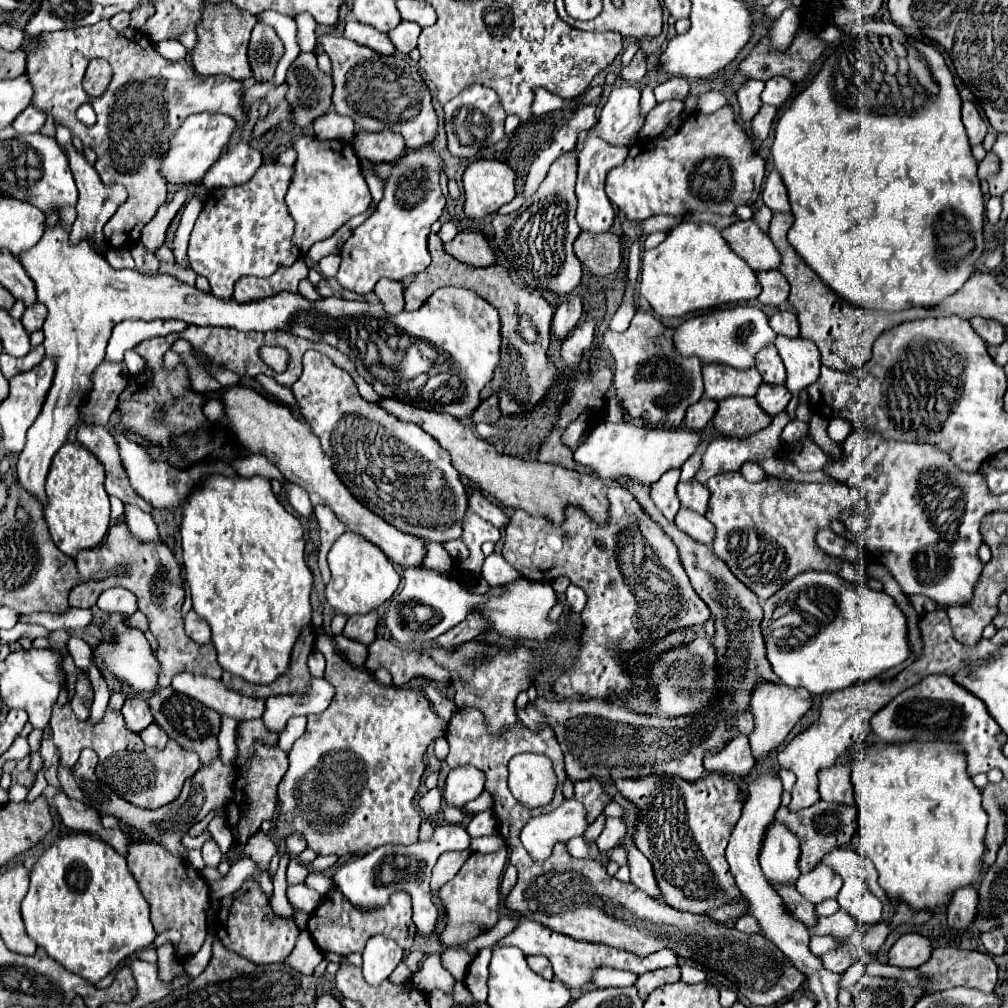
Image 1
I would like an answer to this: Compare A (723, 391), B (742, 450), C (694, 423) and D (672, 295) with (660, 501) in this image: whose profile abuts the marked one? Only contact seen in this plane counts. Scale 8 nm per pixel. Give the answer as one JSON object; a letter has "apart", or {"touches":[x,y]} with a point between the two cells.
{"A":"apart","B":"apart","C":"apart","D":"apart"}

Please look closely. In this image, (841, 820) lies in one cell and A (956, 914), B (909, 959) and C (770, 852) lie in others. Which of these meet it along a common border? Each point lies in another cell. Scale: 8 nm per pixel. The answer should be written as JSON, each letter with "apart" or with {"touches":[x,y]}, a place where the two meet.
{"A":{"touches":[857,819]},"B":"apart","C":{"touches":[796,838]}}

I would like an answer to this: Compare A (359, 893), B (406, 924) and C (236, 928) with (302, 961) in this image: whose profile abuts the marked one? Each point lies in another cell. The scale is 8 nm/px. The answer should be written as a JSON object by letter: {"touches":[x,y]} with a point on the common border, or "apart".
{"A":"apart","B":{"touches":[314,940]},"C":{"touches":[294,946]}}

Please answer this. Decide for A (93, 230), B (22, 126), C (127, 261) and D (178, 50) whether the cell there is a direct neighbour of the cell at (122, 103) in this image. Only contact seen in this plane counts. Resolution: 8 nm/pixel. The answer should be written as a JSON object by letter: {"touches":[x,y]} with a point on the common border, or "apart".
{"A":{"touches":[119,204]},"B":{"touches":[38,108]},"C":{"touches":[119,247]},"D":{"touches":[164,56]}}

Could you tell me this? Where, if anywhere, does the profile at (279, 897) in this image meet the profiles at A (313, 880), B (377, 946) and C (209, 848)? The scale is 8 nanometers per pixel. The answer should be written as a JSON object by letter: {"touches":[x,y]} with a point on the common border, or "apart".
{"A":"apart","B":"apart","C":"apart"}

